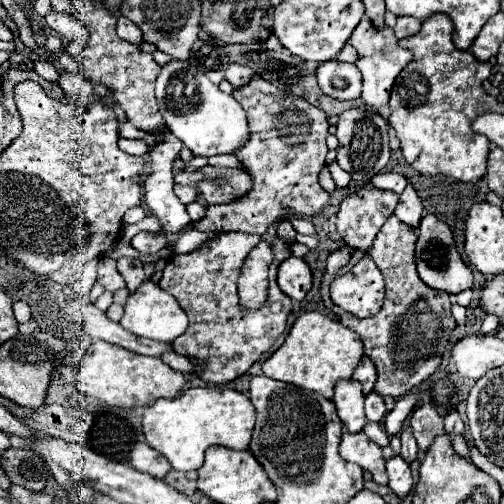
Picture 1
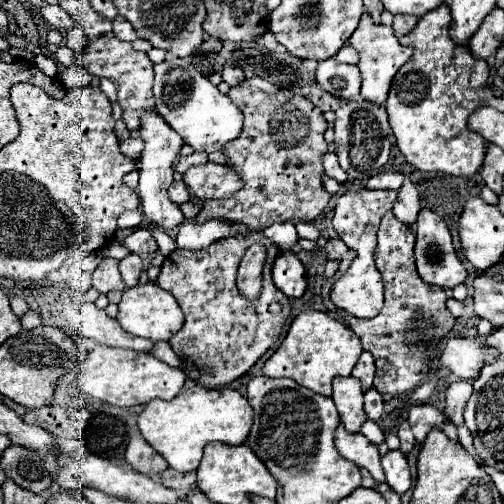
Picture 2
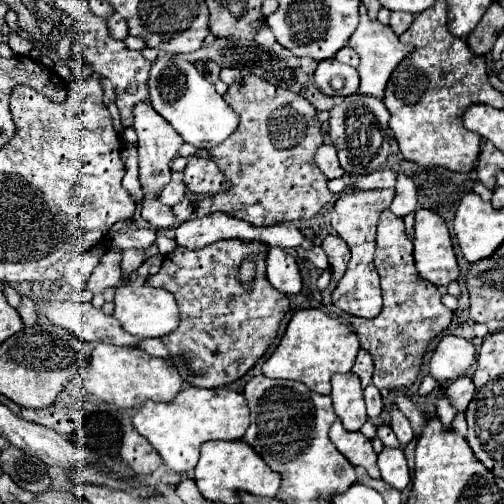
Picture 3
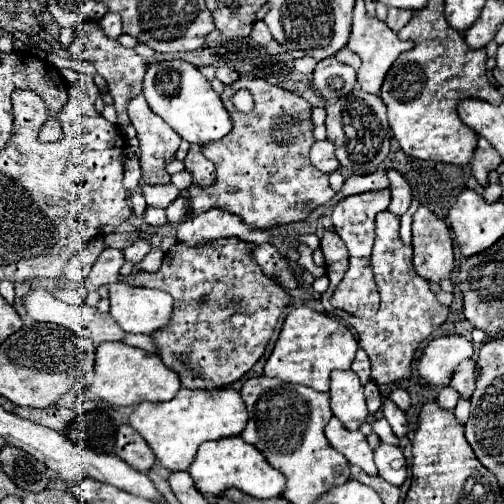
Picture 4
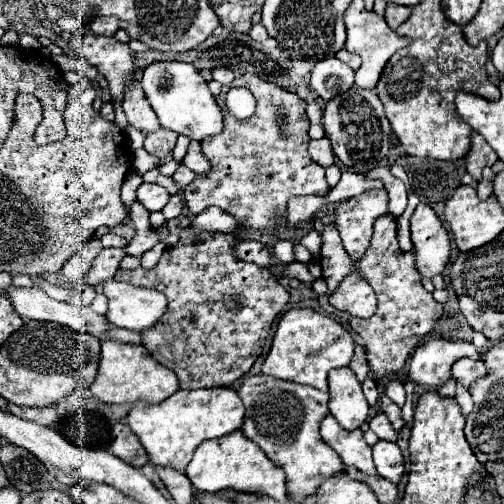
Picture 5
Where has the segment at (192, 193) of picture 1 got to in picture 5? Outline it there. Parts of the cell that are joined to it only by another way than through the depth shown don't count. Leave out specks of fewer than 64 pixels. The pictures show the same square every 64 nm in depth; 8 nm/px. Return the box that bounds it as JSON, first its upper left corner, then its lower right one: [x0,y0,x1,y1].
[136,184,170,212]

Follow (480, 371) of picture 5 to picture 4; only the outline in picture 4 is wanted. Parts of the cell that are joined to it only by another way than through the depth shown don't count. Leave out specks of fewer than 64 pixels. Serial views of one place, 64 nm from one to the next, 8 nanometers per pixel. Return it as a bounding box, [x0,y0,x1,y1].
[450,360,478,398]

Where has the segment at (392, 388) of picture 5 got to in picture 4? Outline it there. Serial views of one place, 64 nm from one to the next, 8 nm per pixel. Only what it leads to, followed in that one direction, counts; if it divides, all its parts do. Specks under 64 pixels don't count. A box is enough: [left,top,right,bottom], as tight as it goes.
[390,388,410,412]

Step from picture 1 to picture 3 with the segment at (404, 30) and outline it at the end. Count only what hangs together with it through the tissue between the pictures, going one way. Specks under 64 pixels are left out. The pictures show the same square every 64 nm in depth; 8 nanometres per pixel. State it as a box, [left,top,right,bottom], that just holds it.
[390,12,414,34]

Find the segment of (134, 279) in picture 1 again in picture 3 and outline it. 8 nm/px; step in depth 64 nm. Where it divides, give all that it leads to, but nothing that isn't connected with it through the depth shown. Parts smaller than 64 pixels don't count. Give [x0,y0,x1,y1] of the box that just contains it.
[122,248,144,274]

